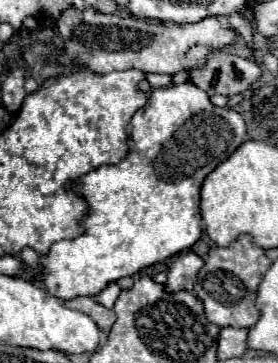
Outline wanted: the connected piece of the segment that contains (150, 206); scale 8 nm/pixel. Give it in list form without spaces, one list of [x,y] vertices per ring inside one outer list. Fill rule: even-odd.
[[[193,83],[153,89],[147,105],[139,109],[131,119],[129,153],[125,155],[125,159],[115,165],[99,165],[97,169],[73,181],[71,189],[87,203],[87,213],[79,219],[83,233],[75,239],[53,243],[47,255],[39,257],[41,273],[35,279],[45,283],[47,291],[63,301],[81,295],[93,297],[109,283],[121,277],[131,277],[141,269],[165,261],[167,257],[195,245],[201,237],[201,183],[243,143],[245,133],[245,121],[237,111],[211,105],[209,95]]]

